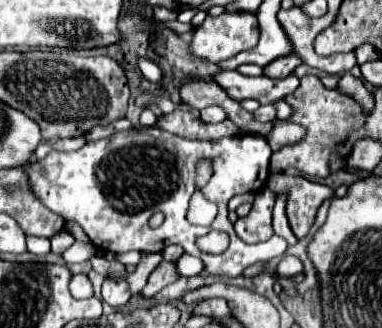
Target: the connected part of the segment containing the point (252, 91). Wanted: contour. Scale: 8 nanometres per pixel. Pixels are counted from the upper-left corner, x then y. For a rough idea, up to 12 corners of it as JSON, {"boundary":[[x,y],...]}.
{"boundary":[[220,70],[212,80],[238,102],[272,104],[298,88],[296,74],[284,80],[250,78]]}

